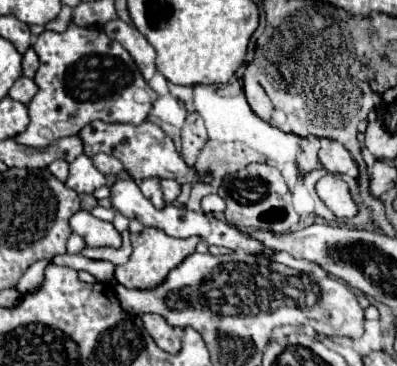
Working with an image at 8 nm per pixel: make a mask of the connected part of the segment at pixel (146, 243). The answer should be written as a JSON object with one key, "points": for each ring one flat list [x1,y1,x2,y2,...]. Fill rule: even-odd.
{"points":[[143,228,139,234,131,234,131,246,133,252,127,260,127,264,121,264,115,268,115,280,123,284,125,288,137,288,137,290,149,290,159,286,167,274,179,266,189,254,195,252,195,246,201,238,171,238,163,230,157,228]]}

